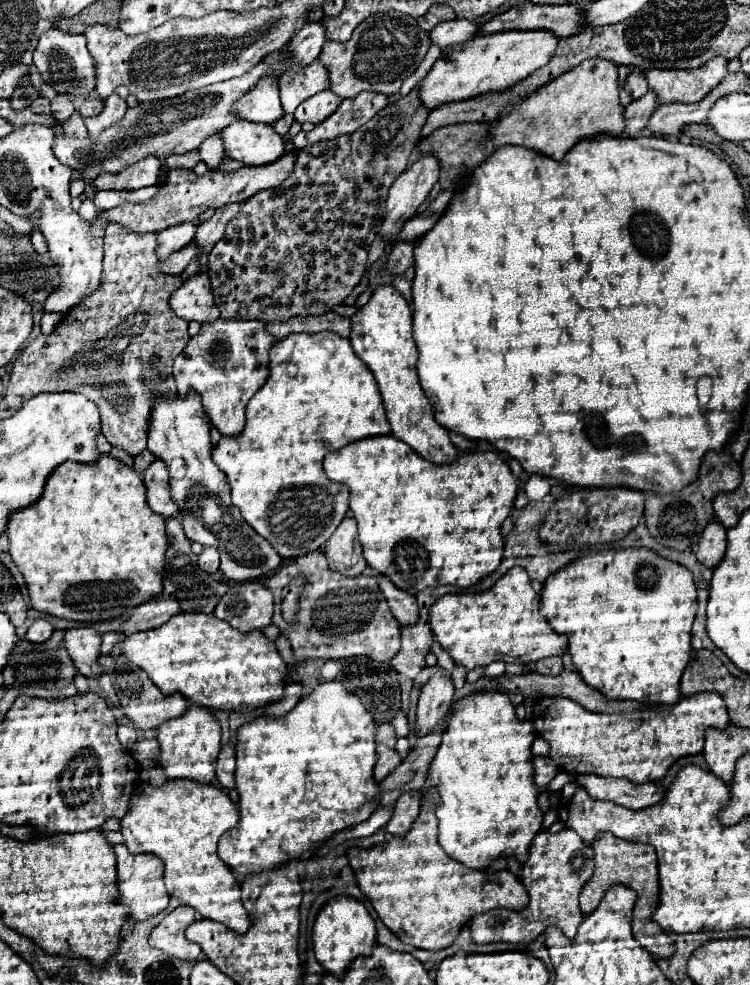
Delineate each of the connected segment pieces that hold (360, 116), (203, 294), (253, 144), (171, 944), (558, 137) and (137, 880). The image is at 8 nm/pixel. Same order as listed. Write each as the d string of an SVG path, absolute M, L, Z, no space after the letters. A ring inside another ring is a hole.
M360 93L352 99L344 99L336 109L336 113L332 113L326 121L316 125L310 133L300 131L292 139L292 145L294 149L302 149L308 143L336 139L340 135L354 133L386 105L388 105L388 97L380 97L380 93Z
M206 273L192 275L190 279L186 279L170 295L170 307L178 317L182 317L186 321L208 323L208 321L212 321L212 309L214 309L214 319L220 317L220 311L214 305L210 279Z
M236 119L220 131L228 159L244 165L268 165L284 155L284 139L264 123Z
M176 907L170 911L160 925L154 927L150 933L150 945L156 949L162 949L164 953L186 959L186 961L196 961L200 955L200 947L184 937L184 929L196 921L196 913L192 907Z
M586 59L572 71L556 77L554 81L542 85L534 95L530 95L524 103L512 109L506 117L502 117L490 131L496 147L500 145L522 145L540 153L546 153L560 161L576 141L582 137L594 137L596 133L620 135L624 133L624 107L620 103L620 81L618 81L618 65L606 59Z
M114 845L116 853L116 887L118 901L130 907L130 919L142 921L168 907L168 891L164 887L164 863L152 853L130 853L126 845Z

